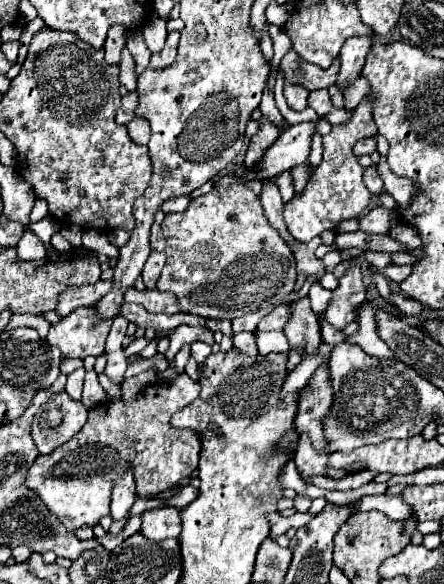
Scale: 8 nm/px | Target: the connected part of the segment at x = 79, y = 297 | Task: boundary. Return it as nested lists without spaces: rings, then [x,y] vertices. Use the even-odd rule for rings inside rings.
[[[99,280],[97,284],[85,284],[85,286],[71,286],[61,292],[55,312],[59,316],[65,316],[65,314],[73,312],[75,308],[95,306],[101,300],[101,296],[105,296],[109,290],[111,290],[111,280],[107,280],[107,282]]]

